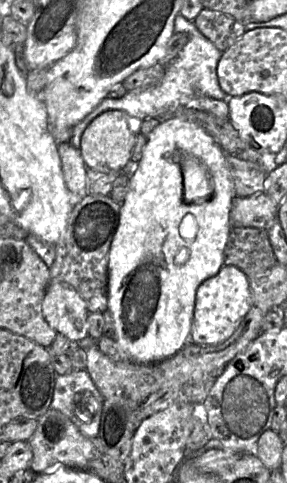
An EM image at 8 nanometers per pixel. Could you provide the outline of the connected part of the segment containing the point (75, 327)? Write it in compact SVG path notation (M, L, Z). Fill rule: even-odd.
M50 280L42 302L42 313L58 334L75 341L88 336L89 312L84 299L73 287Z

